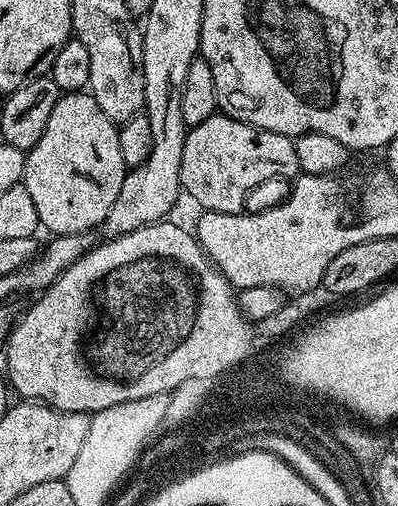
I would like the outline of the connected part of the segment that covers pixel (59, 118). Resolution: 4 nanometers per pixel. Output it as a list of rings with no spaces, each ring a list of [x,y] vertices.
[[[63,92],[56,107],[52,107],[52,115],[48,118],[48,127],[44,127],[44,135],[40,135],[40,143],[26,153],[21,184],[26,186],[28,195],[32,195],[39,226],[47,229],[47,234],[83,233],[98,229],[105,222],[108,211],[112,211],[112,203],[116,203],[116,195],[120,195],[127,172],[124,155],[120,155],[118,125],[104,115],[89,92]]]

